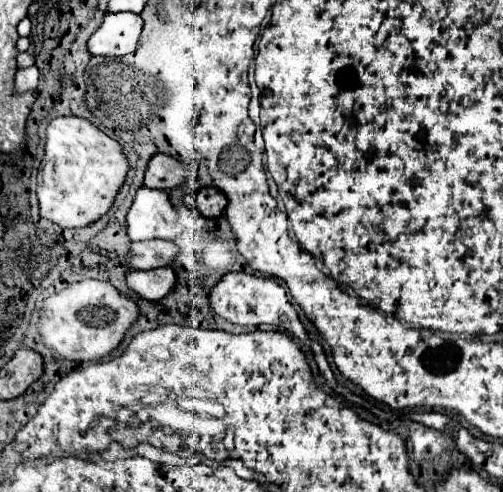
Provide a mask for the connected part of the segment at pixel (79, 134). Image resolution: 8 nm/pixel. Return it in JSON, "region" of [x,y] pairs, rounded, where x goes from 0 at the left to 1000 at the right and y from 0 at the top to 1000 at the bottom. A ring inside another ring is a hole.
{"region":[[[107,240],[91,260],[91,313],[76,346],[80,439],[123,463],[191,451],[223,419],[250,350],[254,325],[231,285],[167,240]]]}

